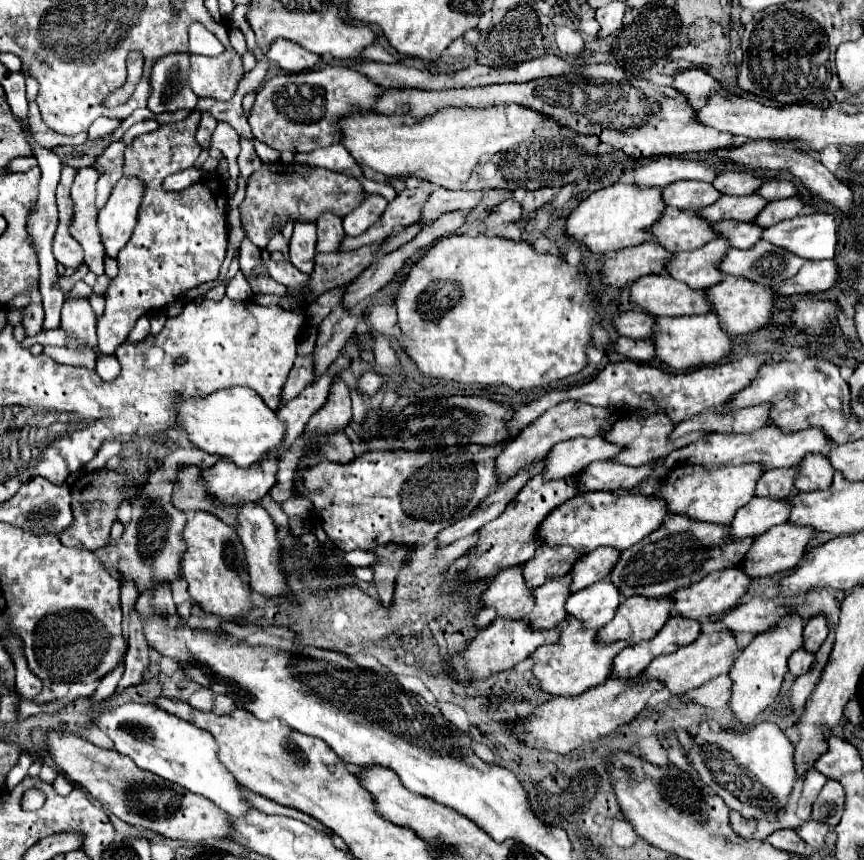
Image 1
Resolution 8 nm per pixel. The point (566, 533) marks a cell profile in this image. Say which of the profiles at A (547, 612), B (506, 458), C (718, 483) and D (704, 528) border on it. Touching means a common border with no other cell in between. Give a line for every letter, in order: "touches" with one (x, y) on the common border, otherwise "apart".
A: apart
B: apart
C: touches (663, 499)
D: touches (647, 535)

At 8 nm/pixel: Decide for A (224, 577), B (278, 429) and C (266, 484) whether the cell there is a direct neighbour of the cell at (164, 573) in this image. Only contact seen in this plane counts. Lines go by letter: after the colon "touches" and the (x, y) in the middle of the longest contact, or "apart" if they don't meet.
A: touches (184, 545)
B: touches (208, 452)
C: touches (211, 465)

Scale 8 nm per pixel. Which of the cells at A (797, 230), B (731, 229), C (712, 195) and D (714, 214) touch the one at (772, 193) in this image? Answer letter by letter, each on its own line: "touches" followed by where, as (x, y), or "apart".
A: apart
B: apart
C: apart
D: touches (762, 196)

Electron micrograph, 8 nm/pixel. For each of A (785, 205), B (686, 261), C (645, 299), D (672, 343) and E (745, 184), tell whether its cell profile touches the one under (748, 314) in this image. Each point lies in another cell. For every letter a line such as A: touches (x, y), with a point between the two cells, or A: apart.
A: apart
B: touches (715, 284)
C: touches (709, 300)
D: touches (721, 325)
E: apart

